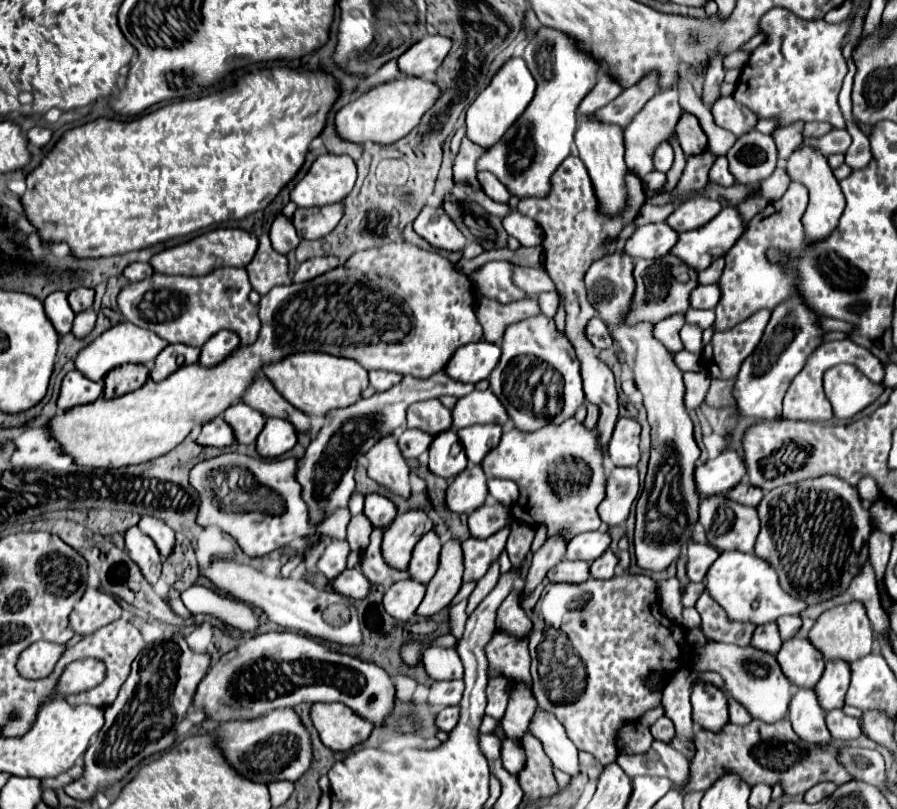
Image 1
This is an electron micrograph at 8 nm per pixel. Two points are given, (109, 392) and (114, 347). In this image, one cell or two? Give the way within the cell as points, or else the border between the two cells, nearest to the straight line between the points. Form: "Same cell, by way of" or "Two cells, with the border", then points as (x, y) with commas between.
Two cells, with the border (103, 382), (104, 377), (112, 369), (120, 367), (120, 365), (142, 364), (149, 367)

